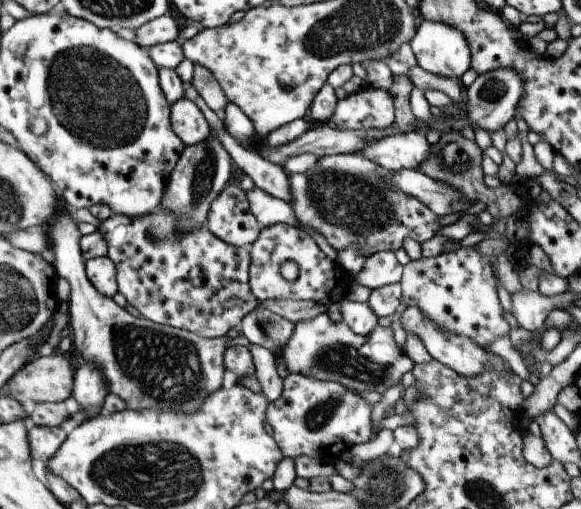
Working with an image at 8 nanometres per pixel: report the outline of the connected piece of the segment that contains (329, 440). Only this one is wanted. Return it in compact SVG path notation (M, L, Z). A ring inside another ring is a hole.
M299 373L289 374L283 383L284 390L281 397L273 403L270 402L267 407L266 420L273 428L273 437L284 457L295 458L306 455L333 462L335 455L345 449L345 443L354 446L373 439L371 410L374 405L362 398L359 391L343 387L335 381L318 380Z

